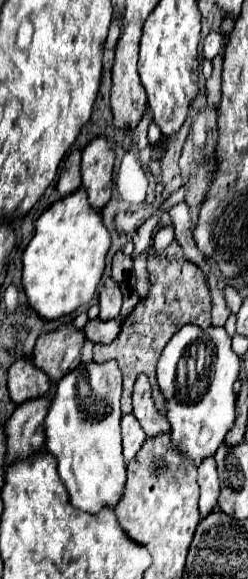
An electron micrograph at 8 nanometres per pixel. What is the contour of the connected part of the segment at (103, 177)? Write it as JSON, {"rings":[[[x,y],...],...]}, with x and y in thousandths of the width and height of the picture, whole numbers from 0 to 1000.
{"rings":[[[383,237],[335,257],[327,278],[327,302],[335,323],[351,326],[359,351],[391,361],[423,358],[448,344],[456,326],[456,285],[464,285],[464,261],[431,237]]]}

